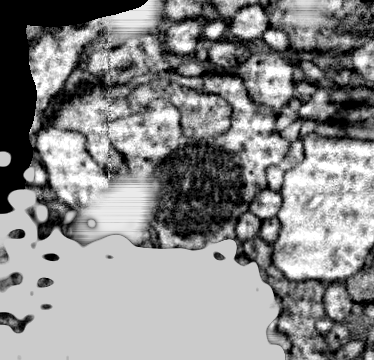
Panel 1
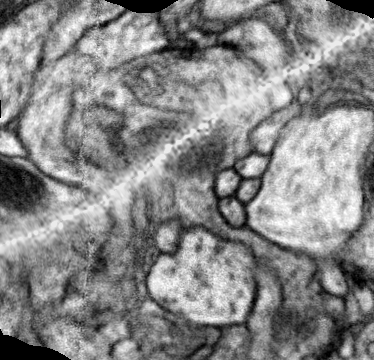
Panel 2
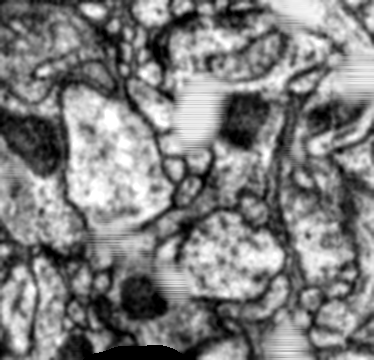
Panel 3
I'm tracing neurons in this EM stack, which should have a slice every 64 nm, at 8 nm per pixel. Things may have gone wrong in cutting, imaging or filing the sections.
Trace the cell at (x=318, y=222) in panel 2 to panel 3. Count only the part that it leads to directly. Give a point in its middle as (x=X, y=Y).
(x=113, y=176)

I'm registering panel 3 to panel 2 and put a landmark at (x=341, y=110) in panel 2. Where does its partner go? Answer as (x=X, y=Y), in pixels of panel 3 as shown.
(x=83, y=87)

